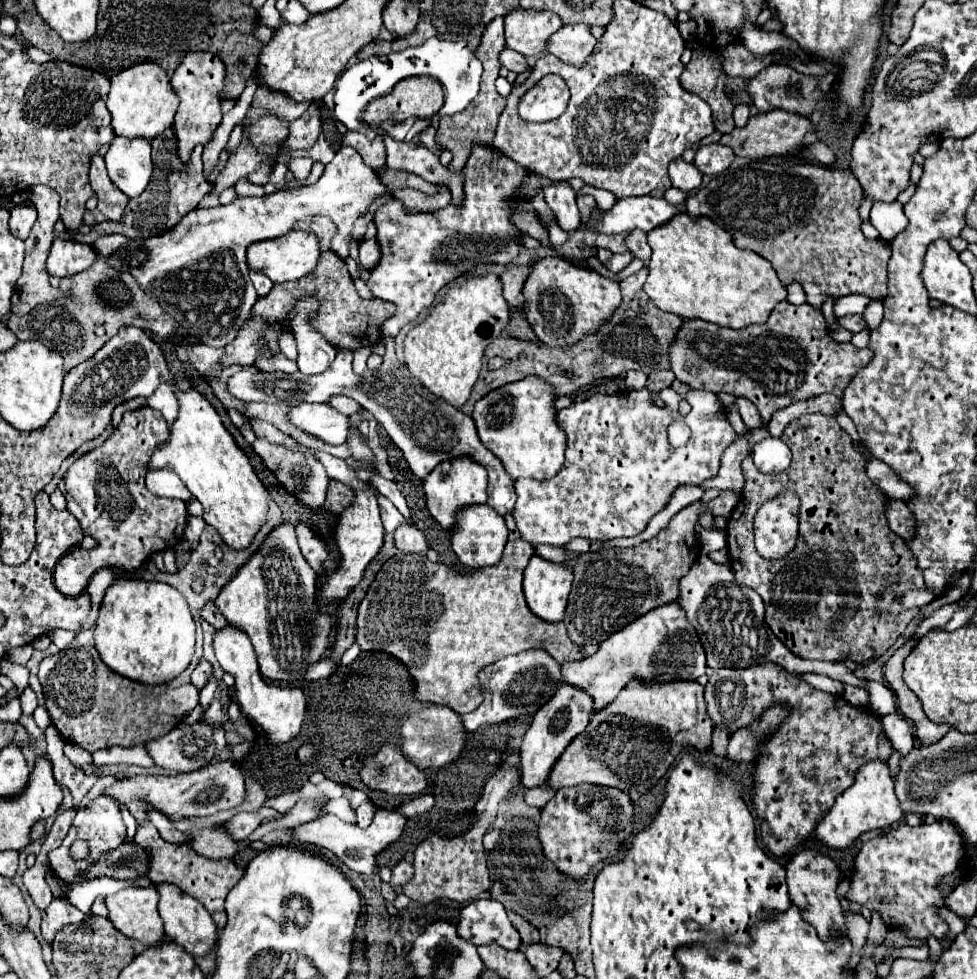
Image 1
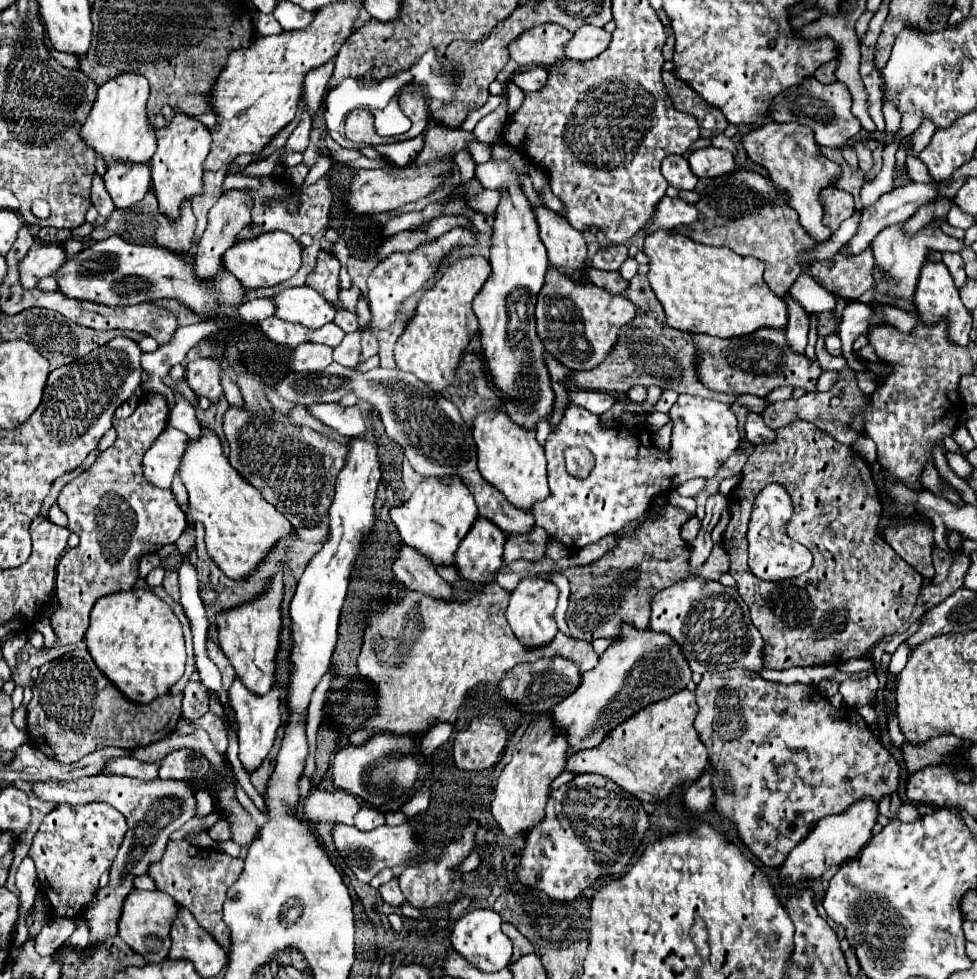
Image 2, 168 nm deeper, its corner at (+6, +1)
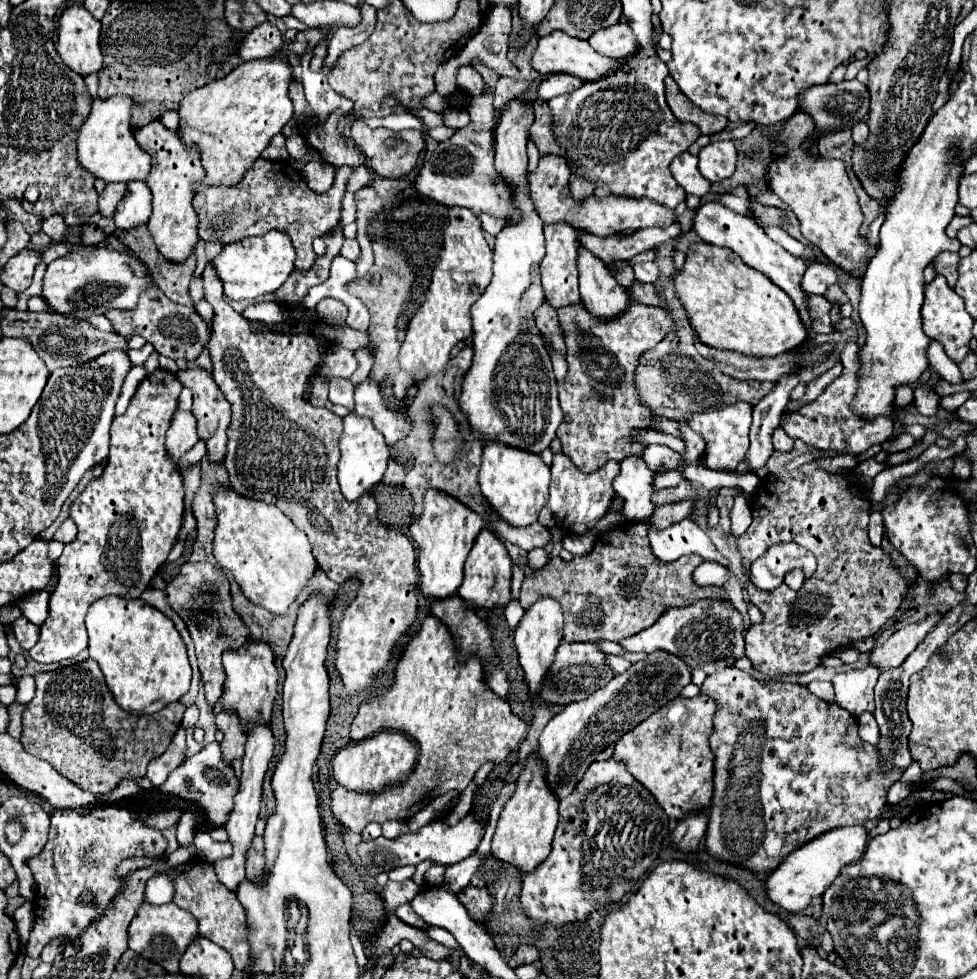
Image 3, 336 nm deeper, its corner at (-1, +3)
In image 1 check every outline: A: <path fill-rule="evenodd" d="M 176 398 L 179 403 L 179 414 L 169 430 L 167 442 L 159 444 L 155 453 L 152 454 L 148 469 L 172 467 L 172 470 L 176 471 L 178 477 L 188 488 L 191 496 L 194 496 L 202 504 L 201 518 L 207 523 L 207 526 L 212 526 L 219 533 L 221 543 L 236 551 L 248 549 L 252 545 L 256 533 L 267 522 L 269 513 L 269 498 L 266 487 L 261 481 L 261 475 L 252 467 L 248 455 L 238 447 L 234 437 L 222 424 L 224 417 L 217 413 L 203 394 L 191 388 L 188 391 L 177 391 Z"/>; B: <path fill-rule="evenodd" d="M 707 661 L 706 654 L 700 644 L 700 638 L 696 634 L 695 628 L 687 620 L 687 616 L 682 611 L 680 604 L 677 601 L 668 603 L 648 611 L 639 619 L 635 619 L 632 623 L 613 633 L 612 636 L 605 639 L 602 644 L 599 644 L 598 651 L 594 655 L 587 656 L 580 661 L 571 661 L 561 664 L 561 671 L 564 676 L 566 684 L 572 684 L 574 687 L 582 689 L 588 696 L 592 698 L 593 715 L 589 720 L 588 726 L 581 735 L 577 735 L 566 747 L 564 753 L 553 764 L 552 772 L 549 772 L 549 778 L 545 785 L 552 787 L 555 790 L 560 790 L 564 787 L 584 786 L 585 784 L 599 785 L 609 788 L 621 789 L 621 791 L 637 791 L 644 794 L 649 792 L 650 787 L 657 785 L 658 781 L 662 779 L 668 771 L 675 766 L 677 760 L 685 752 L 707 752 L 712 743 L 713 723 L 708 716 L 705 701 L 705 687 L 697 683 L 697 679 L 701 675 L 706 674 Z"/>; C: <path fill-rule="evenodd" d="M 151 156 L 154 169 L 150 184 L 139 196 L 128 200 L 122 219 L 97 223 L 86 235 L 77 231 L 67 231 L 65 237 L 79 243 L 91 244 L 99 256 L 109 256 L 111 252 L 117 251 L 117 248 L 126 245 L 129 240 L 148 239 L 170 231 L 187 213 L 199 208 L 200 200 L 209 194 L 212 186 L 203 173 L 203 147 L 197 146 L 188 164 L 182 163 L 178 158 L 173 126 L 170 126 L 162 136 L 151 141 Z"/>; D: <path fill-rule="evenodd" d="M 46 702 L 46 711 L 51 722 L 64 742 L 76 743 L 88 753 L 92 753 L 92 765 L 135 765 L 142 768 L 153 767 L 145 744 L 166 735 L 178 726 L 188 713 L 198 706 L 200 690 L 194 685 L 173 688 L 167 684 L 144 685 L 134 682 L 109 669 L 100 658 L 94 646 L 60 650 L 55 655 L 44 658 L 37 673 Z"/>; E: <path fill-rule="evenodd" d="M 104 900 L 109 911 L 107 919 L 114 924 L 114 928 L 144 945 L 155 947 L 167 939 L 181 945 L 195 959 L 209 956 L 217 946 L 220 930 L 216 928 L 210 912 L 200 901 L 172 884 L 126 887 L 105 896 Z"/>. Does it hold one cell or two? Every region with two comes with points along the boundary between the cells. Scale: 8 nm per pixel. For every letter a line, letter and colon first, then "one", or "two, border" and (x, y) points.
A: one
B: two, border (696, 681), (672, 680), (651, 683), (633, 679), (603, 708), (593, 712)
C: two, border (128, 240), (120, 234), (112, 233), (99, 236), (91, 244)
D: two, border (144, 746), (132, 745), (126, 747), (112, 745), (100, 748), (92, 754)
E: two, border (156, 886), (155, 889), (159, 896), (157, 911), (166, 938)

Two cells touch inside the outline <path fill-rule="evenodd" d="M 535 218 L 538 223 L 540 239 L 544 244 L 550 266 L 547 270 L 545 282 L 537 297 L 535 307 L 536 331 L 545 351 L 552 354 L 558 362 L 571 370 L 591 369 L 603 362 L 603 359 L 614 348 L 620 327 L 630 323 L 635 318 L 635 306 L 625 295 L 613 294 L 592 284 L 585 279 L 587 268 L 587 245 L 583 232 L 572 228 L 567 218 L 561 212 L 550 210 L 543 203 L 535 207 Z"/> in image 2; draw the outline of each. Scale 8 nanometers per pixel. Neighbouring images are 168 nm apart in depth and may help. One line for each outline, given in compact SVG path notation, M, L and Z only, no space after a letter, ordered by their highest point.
M541 202L535 207L535 218L550 264L572 279L585 280L588 264L583 232L572 228L561 212L550 210Z
M550 265L537 297L536 331L545 351L571 370L591 369L614 348L620 327L635 318L635 306L625 295L613 294L588 280L572 279Z

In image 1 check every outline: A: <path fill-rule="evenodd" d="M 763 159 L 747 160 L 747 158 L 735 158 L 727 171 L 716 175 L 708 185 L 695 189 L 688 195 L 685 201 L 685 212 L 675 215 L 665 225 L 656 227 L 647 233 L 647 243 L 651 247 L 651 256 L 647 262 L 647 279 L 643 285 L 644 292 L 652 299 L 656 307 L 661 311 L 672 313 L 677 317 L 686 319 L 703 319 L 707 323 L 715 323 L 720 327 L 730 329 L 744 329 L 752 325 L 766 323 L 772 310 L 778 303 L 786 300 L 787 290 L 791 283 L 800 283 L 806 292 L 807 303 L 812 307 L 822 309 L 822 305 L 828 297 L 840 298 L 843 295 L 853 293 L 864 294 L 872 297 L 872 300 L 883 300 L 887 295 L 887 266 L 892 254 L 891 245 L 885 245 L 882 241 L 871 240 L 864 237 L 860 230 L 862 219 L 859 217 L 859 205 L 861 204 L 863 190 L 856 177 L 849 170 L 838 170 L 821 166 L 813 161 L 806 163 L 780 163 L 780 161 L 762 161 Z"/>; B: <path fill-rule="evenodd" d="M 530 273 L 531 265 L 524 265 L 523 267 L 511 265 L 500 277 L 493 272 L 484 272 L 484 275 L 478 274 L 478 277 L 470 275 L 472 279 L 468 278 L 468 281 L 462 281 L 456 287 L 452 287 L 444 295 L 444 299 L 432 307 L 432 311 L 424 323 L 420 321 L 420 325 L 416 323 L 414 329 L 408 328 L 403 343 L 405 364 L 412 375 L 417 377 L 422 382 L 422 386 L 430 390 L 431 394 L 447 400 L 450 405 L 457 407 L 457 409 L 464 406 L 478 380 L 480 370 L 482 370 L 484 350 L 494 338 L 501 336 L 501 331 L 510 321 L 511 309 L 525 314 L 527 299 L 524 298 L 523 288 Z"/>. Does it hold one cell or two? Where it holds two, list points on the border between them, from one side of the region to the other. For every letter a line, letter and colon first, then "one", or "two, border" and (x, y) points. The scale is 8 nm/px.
A: two, border (685, 211), (691, 219), (706, 216), (721, 226), (737, 246), (763, 256), (785, 288)
B: two, border (499, 277), (503, 298), (510, 309)

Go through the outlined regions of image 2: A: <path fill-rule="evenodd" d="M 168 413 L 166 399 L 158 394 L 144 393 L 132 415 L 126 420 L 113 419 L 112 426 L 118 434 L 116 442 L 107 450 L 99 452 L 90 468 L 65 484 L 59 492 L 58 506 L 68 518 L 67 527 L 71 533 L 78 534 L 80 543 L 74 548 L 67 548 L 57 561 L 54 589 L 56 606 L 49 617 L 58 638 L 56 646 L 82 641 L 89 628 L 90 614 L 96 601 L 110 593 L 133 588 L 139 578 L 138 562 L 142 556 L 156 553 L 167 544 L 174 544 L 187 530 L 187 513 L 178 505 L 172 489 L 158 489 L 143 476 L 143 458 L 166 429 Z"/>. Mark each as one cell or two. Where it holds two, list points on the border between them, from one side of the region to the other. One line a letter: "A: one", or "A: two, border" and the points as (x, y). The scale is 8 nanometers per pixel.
A: one

